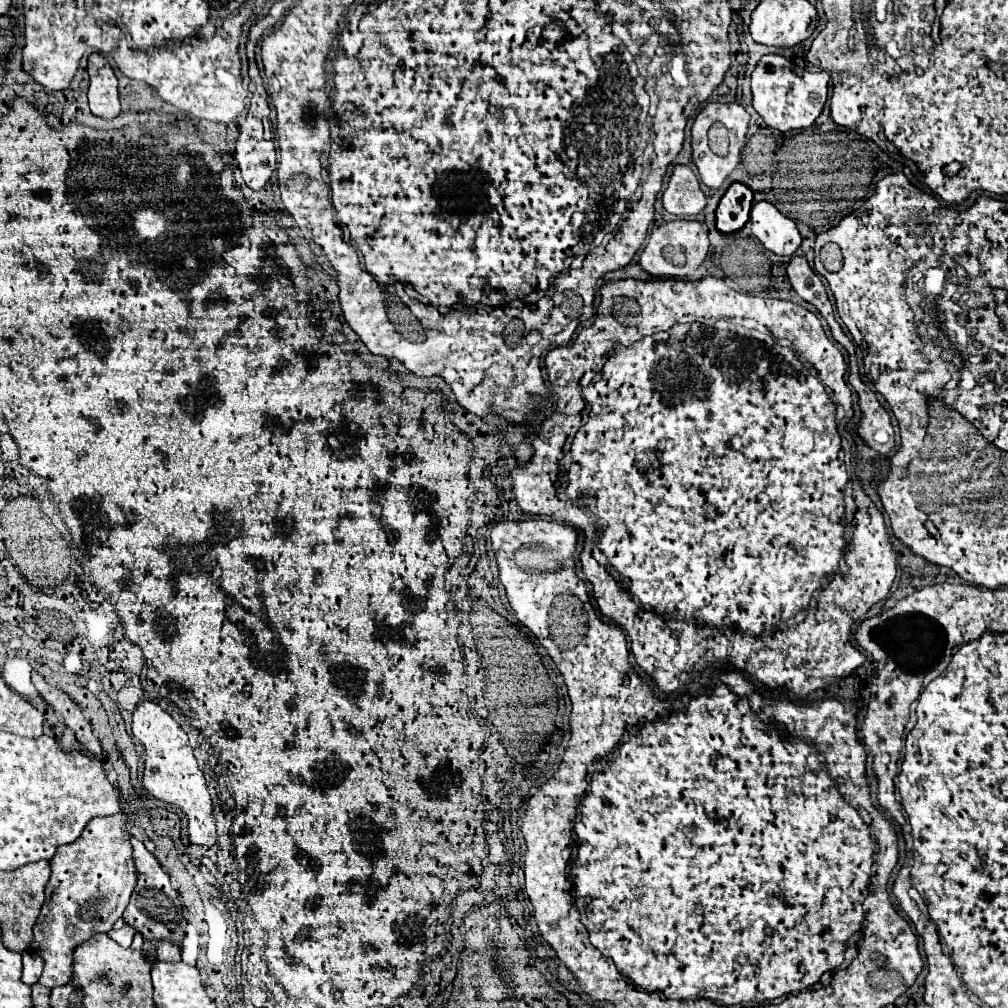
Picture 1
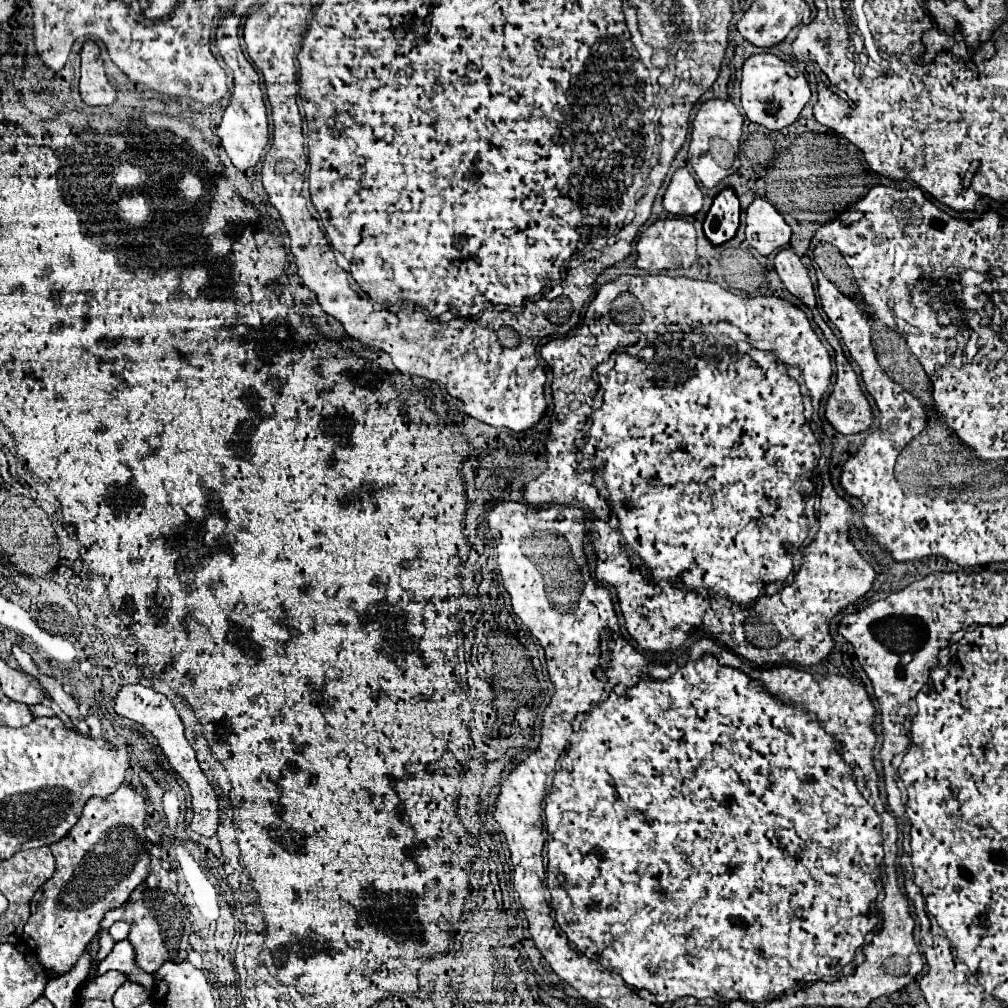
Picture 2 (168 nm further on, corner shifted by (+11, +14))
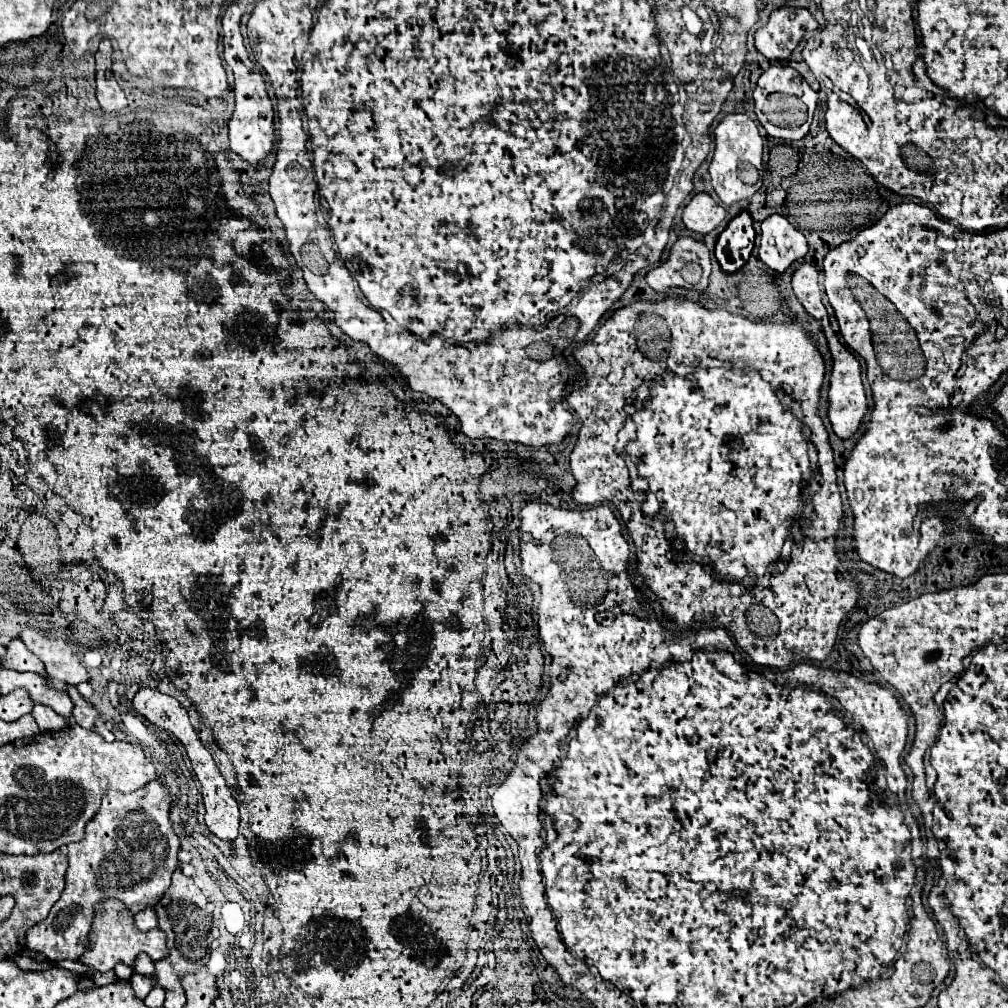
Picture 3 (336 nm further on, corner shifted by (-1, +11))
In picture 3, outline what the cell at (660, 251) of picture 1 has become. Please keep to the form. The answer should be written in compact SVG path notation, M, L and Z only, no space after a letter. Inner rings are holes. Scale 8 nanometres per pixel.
M679 237L671 249L669 257L661 267L653 267L647 273L647 283L655 291L667 291L669 287L685 289L707 289L711 273L711 251L701 239Z

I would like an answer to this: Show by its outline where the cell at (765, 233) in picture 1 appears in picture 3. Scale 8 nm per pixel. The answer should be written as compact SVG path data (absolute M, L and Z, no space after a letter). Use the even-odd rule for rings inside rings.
M769 215L761 223L759 257L769 269L783 273L785 269L789 269L793 261L801 259L805 253L805 235L799 229L795 229L783 215Z

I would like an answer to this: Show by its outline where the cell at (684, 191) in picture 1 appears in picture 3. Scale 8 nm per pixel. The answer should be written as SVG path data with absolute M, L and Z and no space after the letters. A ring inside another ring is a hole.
M695 193L683 209L683 223L699 235L707 235L725 219L725 209L709 193Z

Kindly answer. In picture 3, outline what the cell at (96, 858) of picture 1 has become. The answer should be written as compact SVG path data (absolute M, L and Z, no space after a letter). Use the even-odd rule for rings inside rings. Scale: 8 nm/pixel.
M151 781L133 793L109 791L107 795L103 795L103 803L95 819L87 823L83 841L67 845L69 869L65 875L67 881L65 889L59 901L51 907L47 919L31 927L31 931L27 931L27 949L43 953L51 961L65 961L65 959L77 961L83 957L83 953L89 947L87 943L89 943L89 933L93 929L95 905L109 899L117 899L125 907L129 907L131 913L139 913L145 907L153 907L163 897L163 893L171 883L171 873L179 867L179 859L177 859L179 837L173 833L169 823L169 805L171 805L169 791L159 781Z

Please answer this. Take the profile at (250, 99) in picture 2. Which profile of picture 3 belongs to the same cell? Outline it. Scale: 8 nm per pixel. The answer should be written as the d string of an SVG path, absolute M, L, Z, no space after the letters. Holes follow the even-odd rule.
M231 65L231 71L233 71L233 77L235 77L235 111L233 111L233 117L231 117L231 121L229 121L229 141L231 141L231 151L235 151L241 159L245 159L247 163L251 163L251 165L259 165L259 163L263 163L265 159L267 159L267 155L273 151L273 147L275 147L275 125L273 125L273 105L271 105L271 99L269 99L269 95L267 95L267 85L265 85L265 81L263 81L263 75L257 71L256 65L239 65L239 67L235 67L233 69L233 65Z

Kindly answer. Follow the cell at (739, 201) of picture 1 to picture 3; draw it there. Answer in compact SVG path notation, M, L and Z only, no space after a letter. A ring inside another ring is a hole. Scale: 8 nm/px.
M741 211L727 223L723 233L717 237L715 257L725 273L735 273L745 265L753 249L753 239L753 219L747 211Z

